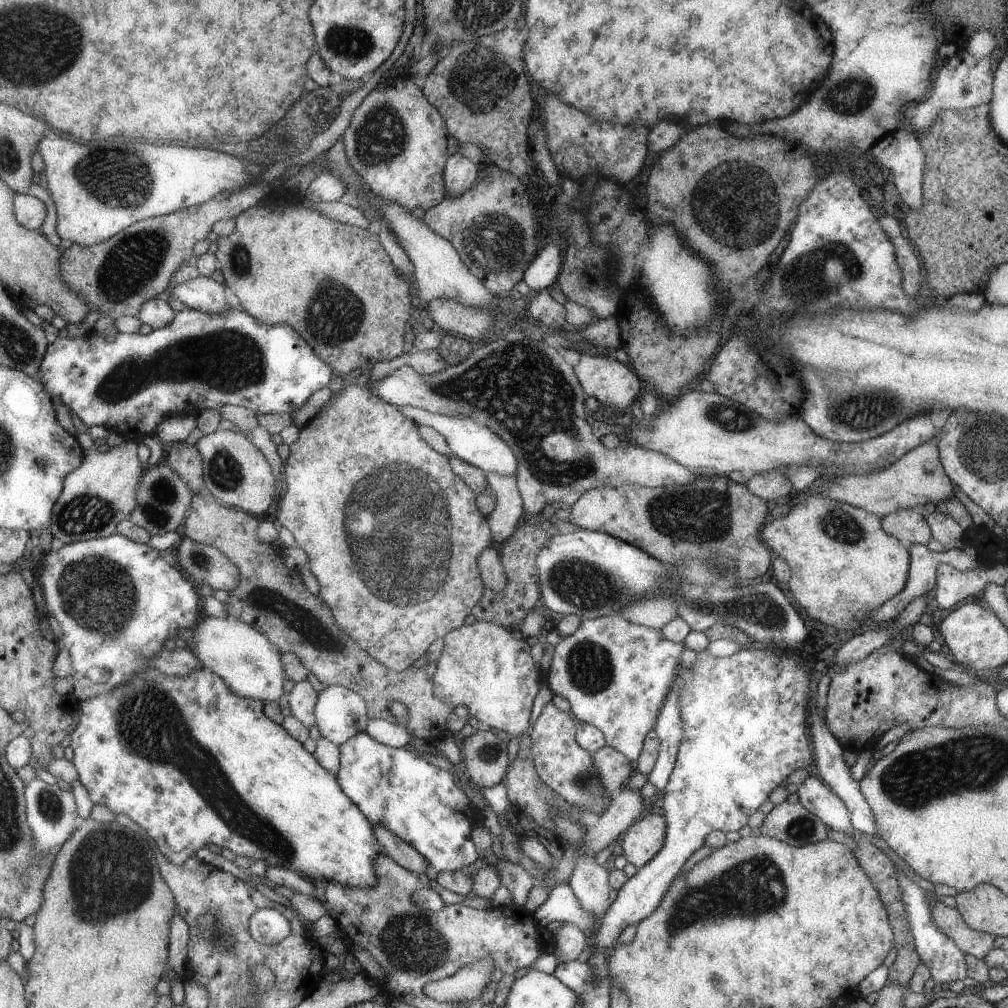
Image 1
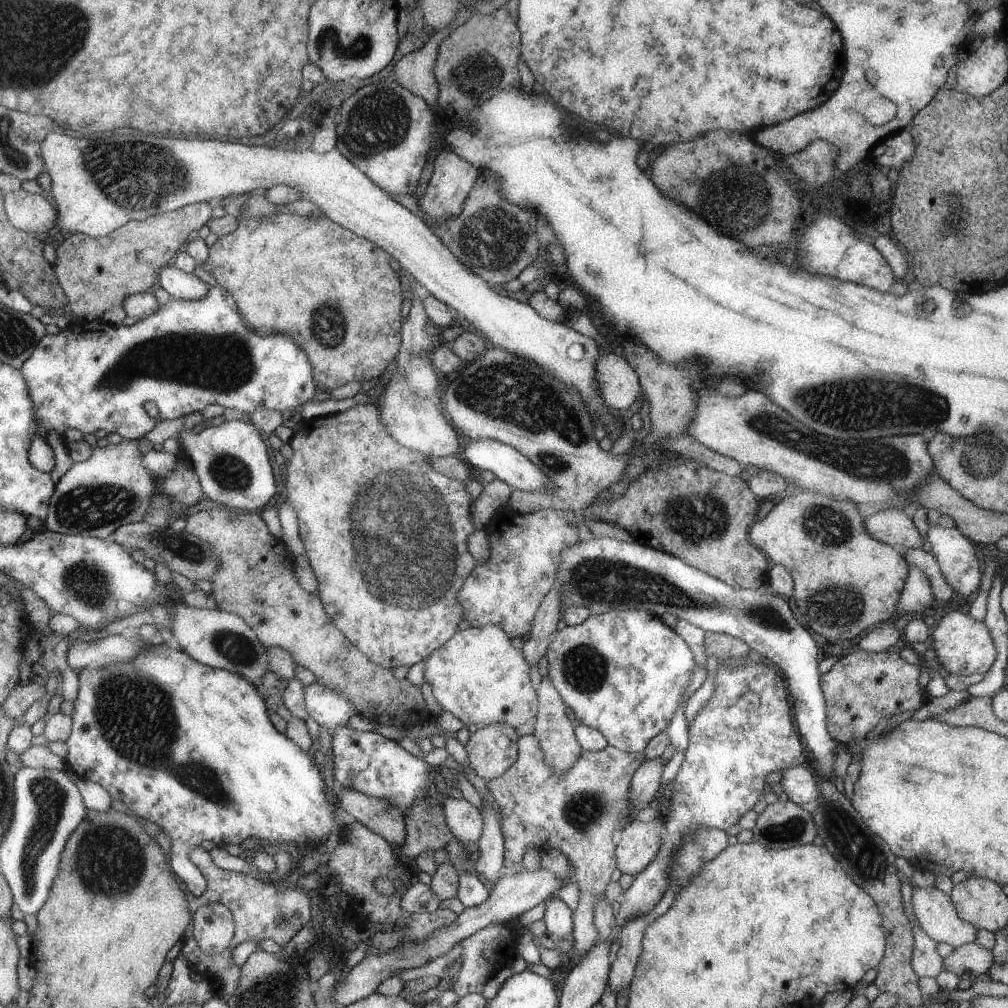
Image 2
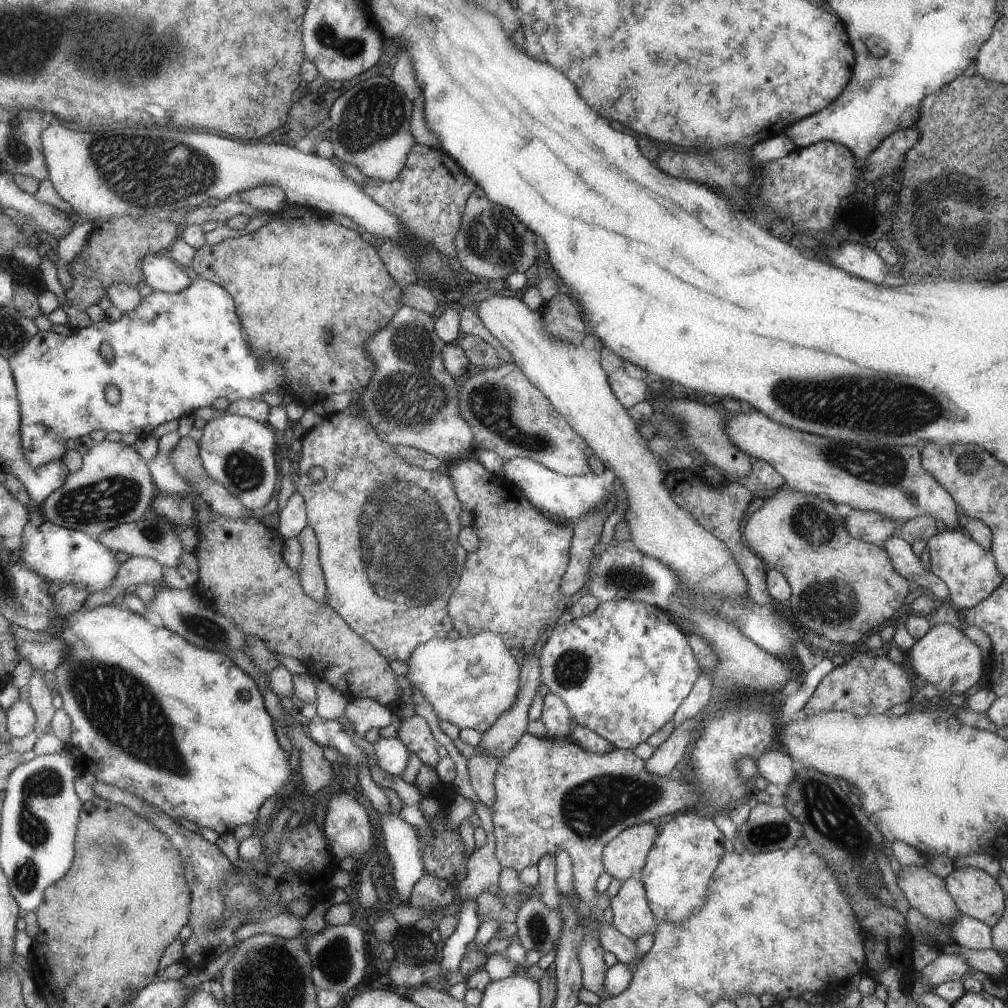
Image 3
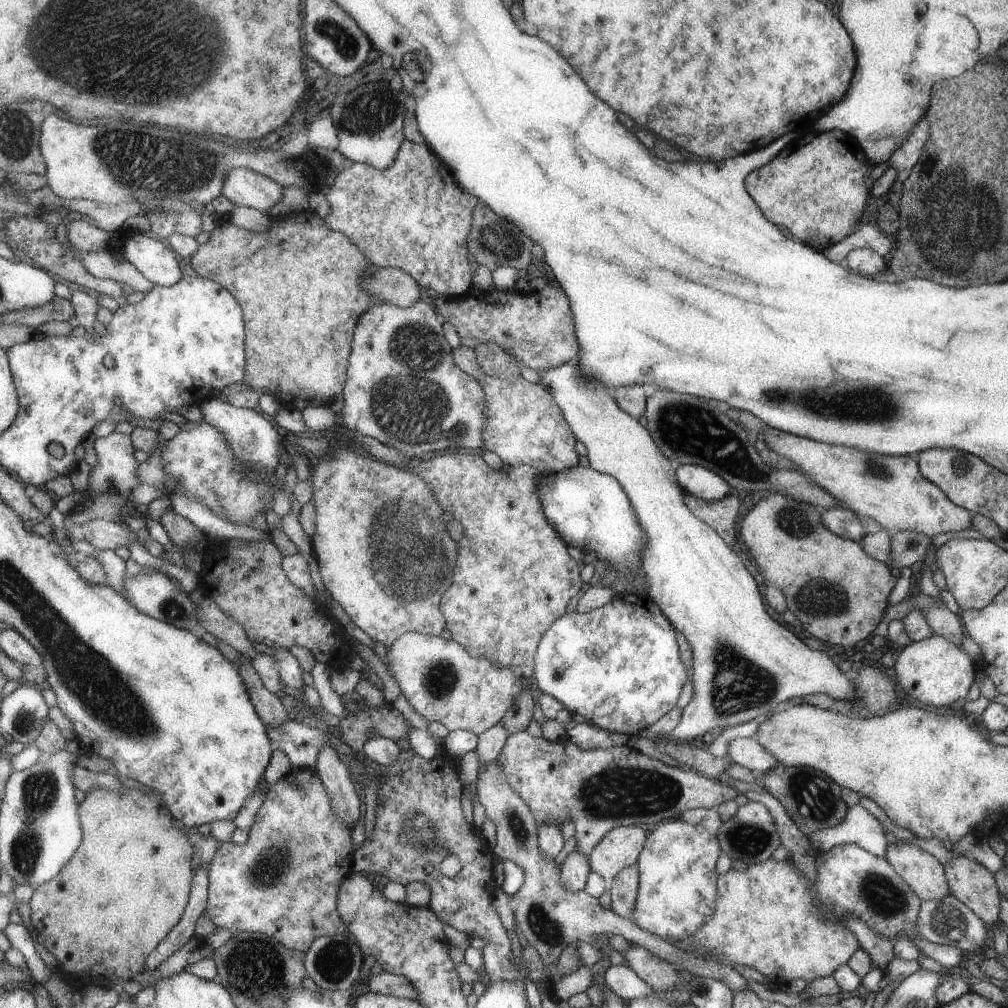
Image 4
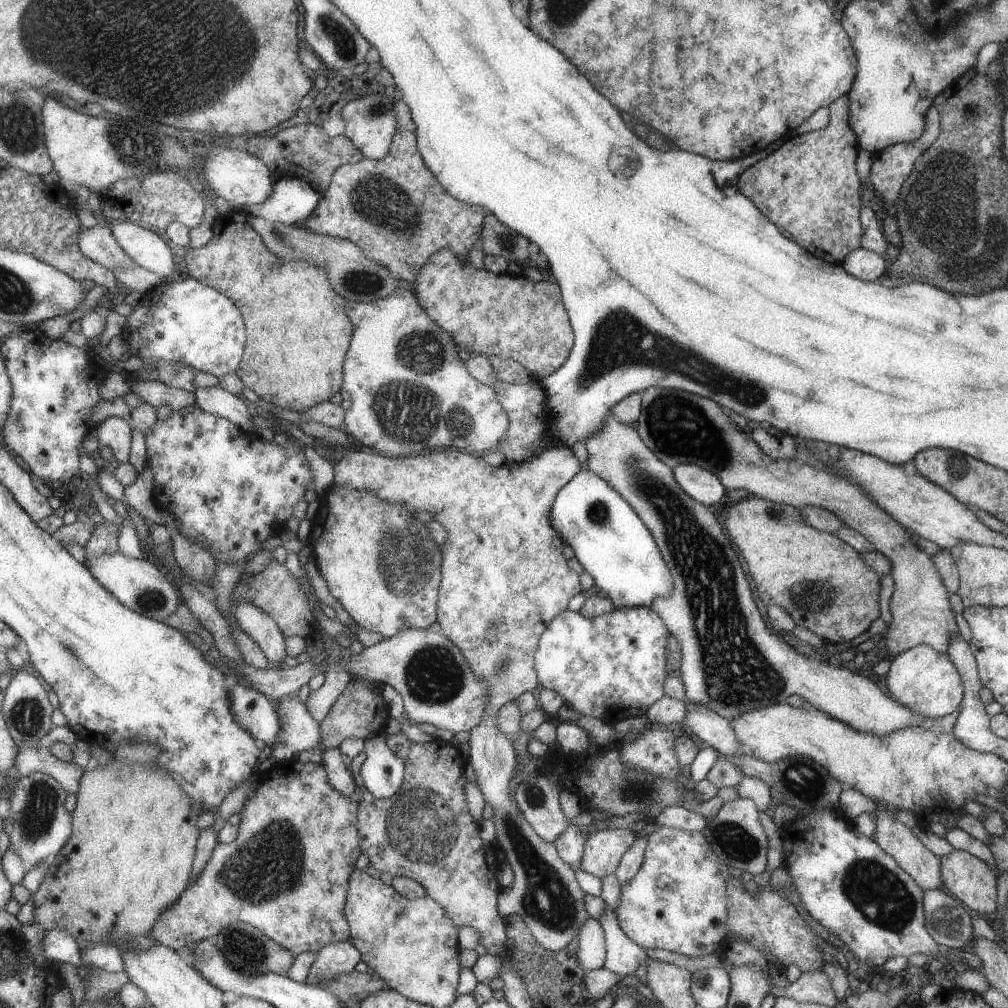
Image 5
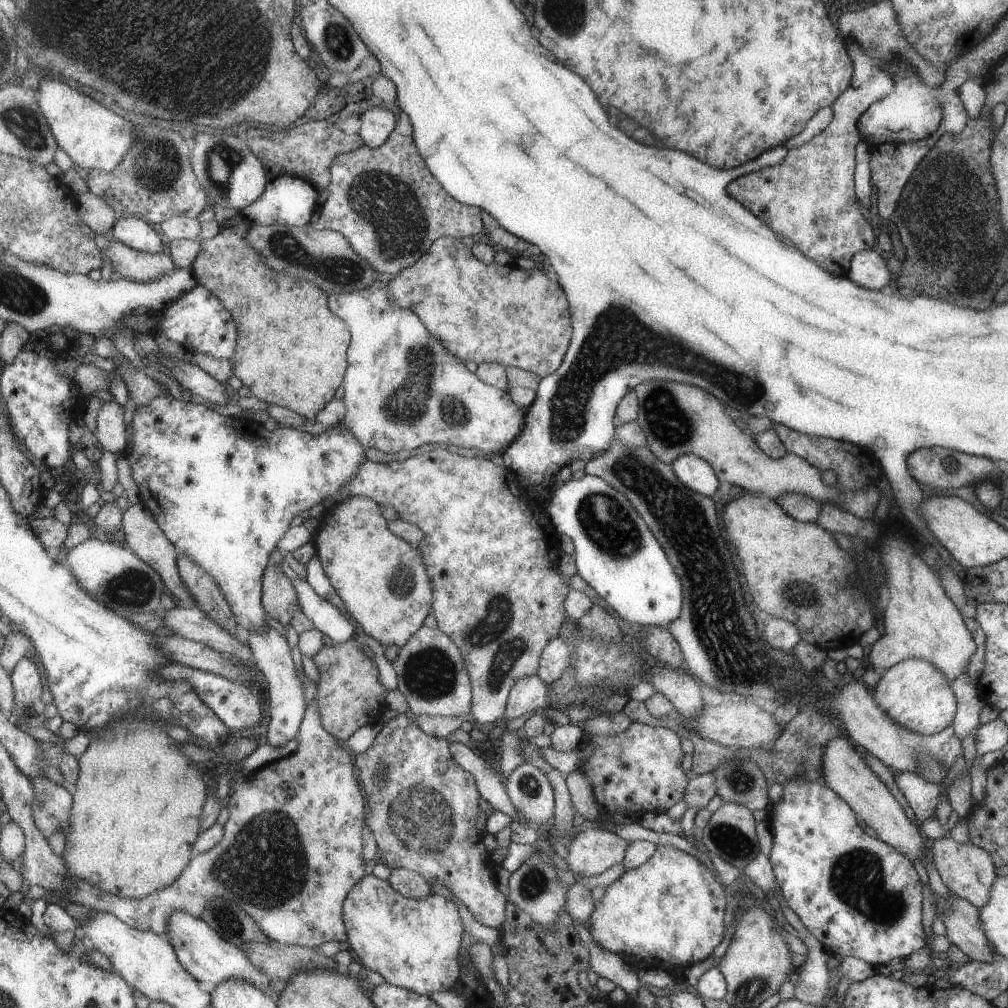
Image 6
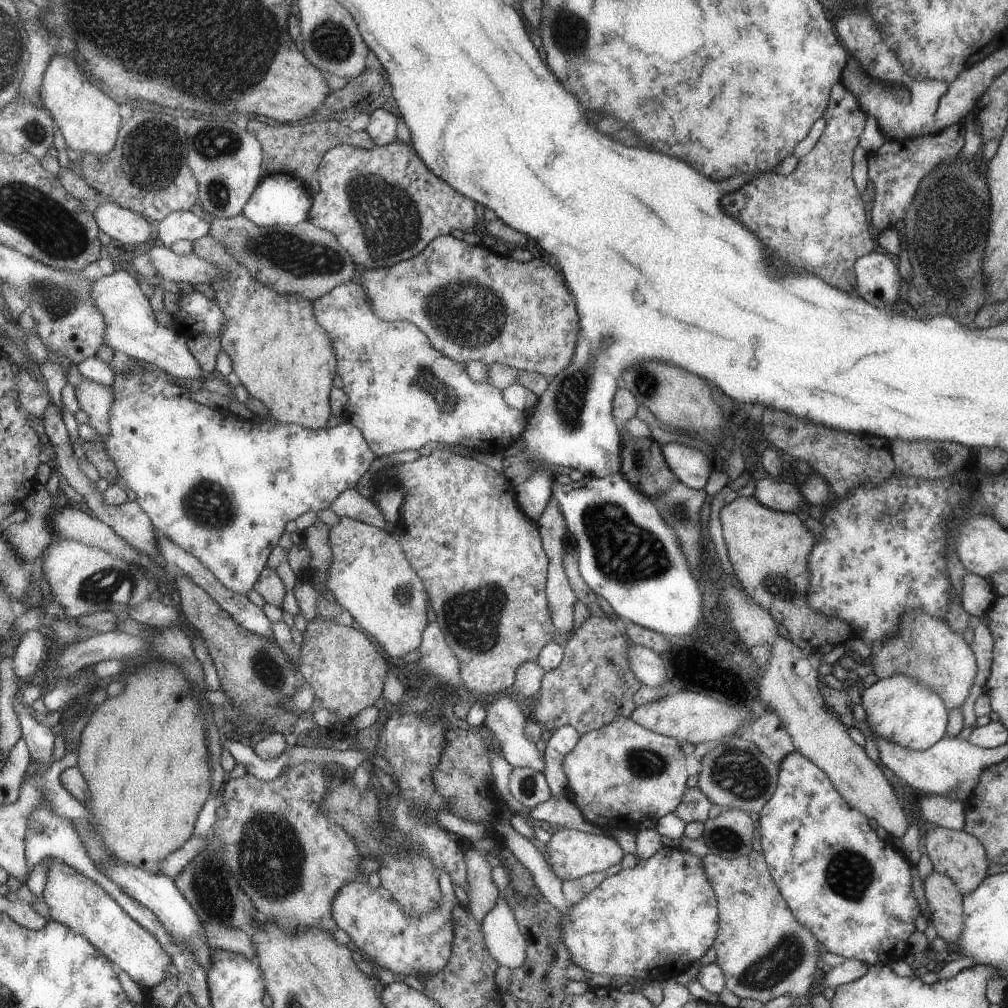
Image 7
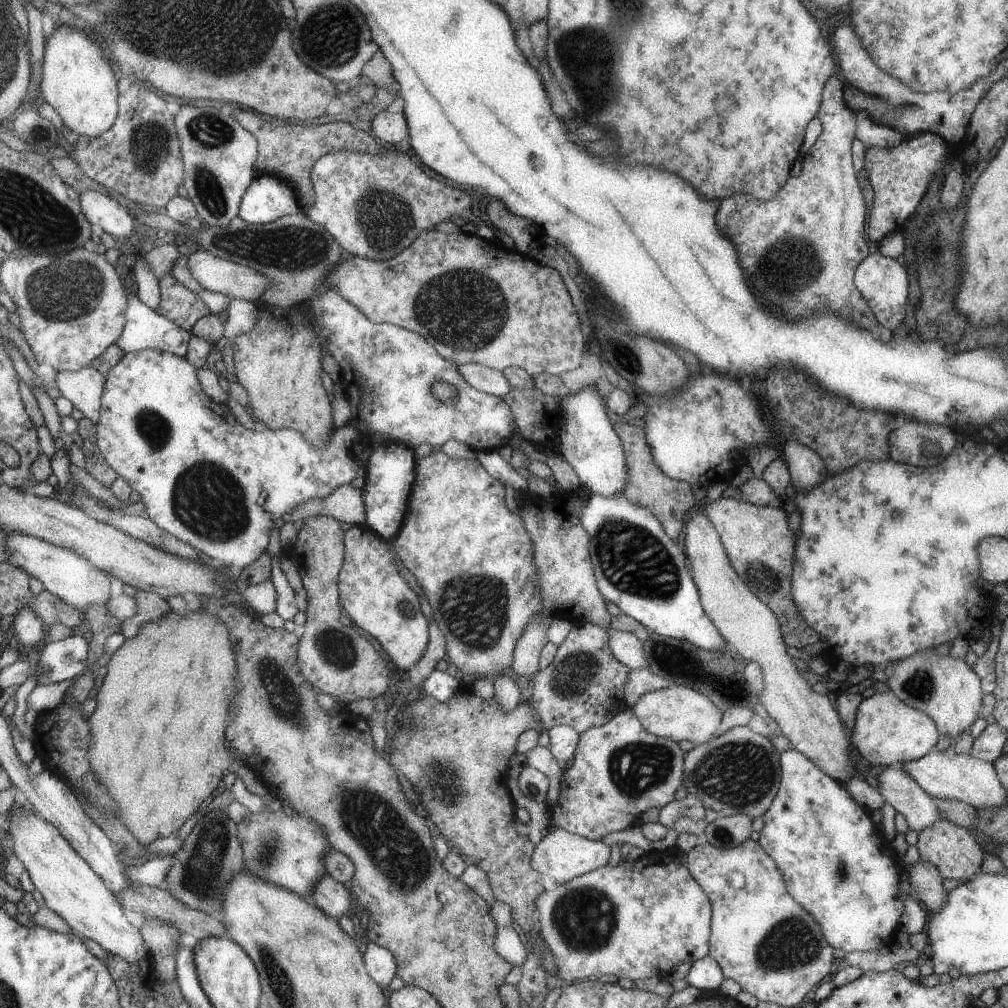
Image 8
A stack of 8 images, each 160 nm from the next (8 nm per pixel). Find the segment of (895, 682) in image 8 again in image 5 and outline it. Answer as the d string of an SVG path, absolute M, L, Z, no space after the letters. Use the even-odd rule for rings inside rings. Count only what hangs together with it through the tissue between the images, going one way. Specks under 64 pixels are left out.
M656 386L644 389L641 395L641 410L636 422L639 438L642 438L646 446L671 469L678 464L700 466L717 475L727 491L741 488L748 492L749 496L764 498L782 505L791 505L795 508L809 505L827 509L836 515L843 525L862 534L872 544L872 550L885 555L890 563L889 574L894 587L888 603L890 621L885 623L887 630L883 633L890 660L892 654L905 653L907 649L917 645L927 645L941 654L947 654L950 641L954 635L959 634L959 630L955 614L949 607L949 594L934 562L906 534L905 528L872 501L855 483L845 477L829 473L825 468L814 470L795 457L772 459L745 432L737 430L735 424L721 412L721 408L715 402L711 402L709 398L687 394L679 389L671 390Z

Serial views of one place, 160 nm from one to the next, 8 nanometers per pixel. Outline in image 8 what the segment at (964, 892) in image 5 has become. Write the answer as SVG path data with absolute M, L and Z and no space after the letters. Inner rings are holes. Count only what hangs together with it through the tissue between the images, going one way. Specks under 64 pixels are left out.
M944 819L937 820L931 826L927 826L927 828L919 831L915 848L919 852L920 861L933 864L942 879L970 879L977 870L980 870L979 864L984 859L984 852L981 852L981 846L979 846L975 836L966 828L957 826L957 824Z

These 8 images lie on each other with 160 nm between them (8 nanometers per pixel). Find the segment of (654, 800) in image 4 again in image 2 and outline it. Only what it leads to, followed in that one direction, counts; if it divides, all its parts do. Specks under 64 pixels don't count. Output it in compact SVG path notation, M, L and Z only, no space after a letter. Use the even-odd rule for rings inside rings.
M533 733L518 737L518 757L499 776L486 781L486 789L499 805L500 831L504 838L502 864L513 869L521 863L527 848L537 848L539 852L559 850L567 857L572 870L572 878L578 888L578 903L572 913L573 944L569 957L581 960L598 941L598 931L594 925L594 906L603 895L605 886L611 881L611 873L616 868L615 841L619 832L629 825L631 780L639 765L644 762L642 751L626 753L608 744L598 751L581 751L575 762L564 773L554 771L545 761L544 752L538 738Z

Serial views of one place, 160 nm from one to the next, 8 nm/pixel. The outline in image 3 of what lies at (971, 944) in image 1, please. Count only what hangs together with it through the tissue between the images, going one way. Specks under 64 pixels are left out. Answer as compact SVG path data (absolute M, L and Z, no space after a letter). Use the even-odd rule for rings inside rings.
M901 866L896 876L896 883L911 907L916 908L930 921L943 925L946 929L948 929L949 925L952 926L954 920L961 915L957 904L946 889L945 880L934 873L930 873L925 866Z

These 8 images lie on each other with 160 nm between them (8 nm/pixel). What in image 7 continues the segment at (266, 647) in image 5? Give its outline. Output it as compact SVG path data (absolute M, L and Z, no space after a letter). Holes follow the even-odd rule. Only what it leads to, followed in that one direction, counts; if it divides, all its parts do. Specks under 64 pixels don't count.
M141 361L137 368L133 368L129 374L117 374L115 384L112 388L115 390L115 406L111 410L111 434L105 439L106 448L109 456L115 462L121 476L121 485L132 489L136 493L136 501L145 508L145 512L151 516L153 524L158 531L158 538L169 538L175 544L191 552L193 556L199 558L215 576L217 580L227 586L229 590L246 596L250 590L255 590L256 584L261 578L263 570L267 568L267 558L269 554L279 546L279 538L285 533L285 526L291 520L295 521L301 514L306 512L321 512L321 510L330 509L331 504L349 489L356 486L357 481L370 468L374 460L374 454L363 439L362 432L357 427L352 426L351 422L345 420L344 423L335 428L321 428L318 430L307 429L300 425L292 423L275 422L251 422L243 420L230 412L228 409L213 409L203 406L201 402L195 402L185 394L184 388L175 384L171 374Z

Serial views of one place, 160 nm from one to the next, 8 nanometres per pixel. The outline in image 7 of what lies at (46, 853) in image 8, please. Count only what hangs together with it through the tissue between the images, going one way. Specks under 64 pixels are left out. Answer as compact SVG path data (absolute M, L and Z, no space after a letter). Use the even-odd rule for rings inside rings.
M53 858L43 896L43 900L51 906L50 917L54 921L85 936L97 950L143 988L151 990L167 978L179 979L173 958L163 944L127 914L103 886L79 870Z

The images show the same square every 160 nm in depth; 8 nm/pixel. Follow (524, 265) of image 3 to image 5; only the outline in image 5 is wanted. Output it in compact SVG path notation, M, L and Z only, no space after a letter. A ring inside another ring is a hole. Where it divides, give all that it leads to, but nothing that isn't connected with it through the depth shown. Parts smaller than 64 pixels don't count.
M486 213L483 217L482 237L479 242L483 254L500 256L507 262L523 260L528 255L527 246L529 244L523 235L500 223L494 214Z

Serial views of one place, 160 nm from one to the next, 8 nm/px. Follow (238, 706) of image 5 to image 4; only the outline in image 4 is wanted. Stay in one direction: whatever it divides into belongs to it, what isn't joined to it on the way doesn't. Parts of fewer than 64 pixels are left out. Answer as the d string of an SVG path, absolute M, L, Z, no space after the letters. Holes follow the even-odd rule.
M300 715L291 717L278 727L267 727L268 735L270 736L273 745L283 751L289 758L293 769L308 769L315 768L318 763L318 756L323 745L336 743L335 738L330 737L321 732L317 728L317 724L306 722Z

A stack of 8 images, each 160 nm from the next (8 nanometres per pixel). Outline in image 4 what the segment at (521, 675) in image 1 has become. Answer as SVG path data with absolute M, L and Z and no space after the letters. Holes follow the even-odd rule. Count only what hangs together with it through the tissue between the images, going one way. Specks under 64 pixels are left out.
M406 632L387 648L384 664L408 704L427 723L437 721L448 731L463 729L474 735L501 722L521 692L509 667L495 667L484 657L472 657L453 639Z

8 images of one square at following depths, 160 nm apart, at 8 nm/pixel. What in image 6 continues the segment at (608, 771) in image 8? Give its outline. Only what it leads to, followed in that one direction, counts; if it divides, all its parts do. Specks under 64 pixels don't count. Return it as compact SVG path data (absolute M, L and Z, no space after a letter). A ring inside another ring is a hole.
M631 722L623 733L584 740L569 753L549 746L537 747L537 754L561 775L583 770L591 782L597 805L609 814L627 812L639 817L643 813L666 812L685 794L687 778L679 766L679 760L684 756L679 750L679 736L667 728Z

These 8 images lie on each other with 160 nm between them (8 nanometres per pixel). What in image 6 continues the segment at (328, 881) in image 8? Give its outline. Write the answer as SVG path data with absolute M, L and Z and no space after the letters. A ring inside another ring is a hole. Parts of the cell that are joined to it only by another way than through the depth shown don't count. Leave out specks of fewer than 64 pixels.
M369 872L352 888L345 902L347 922L347 947L355 960L365 969L379 973L385 983L428 997L433 992L447 991L457 982L460 966L457 966L457 950L461 940L461 920L455 904L443 896L431 894L422 900L403 898L387 880L379 880Z

